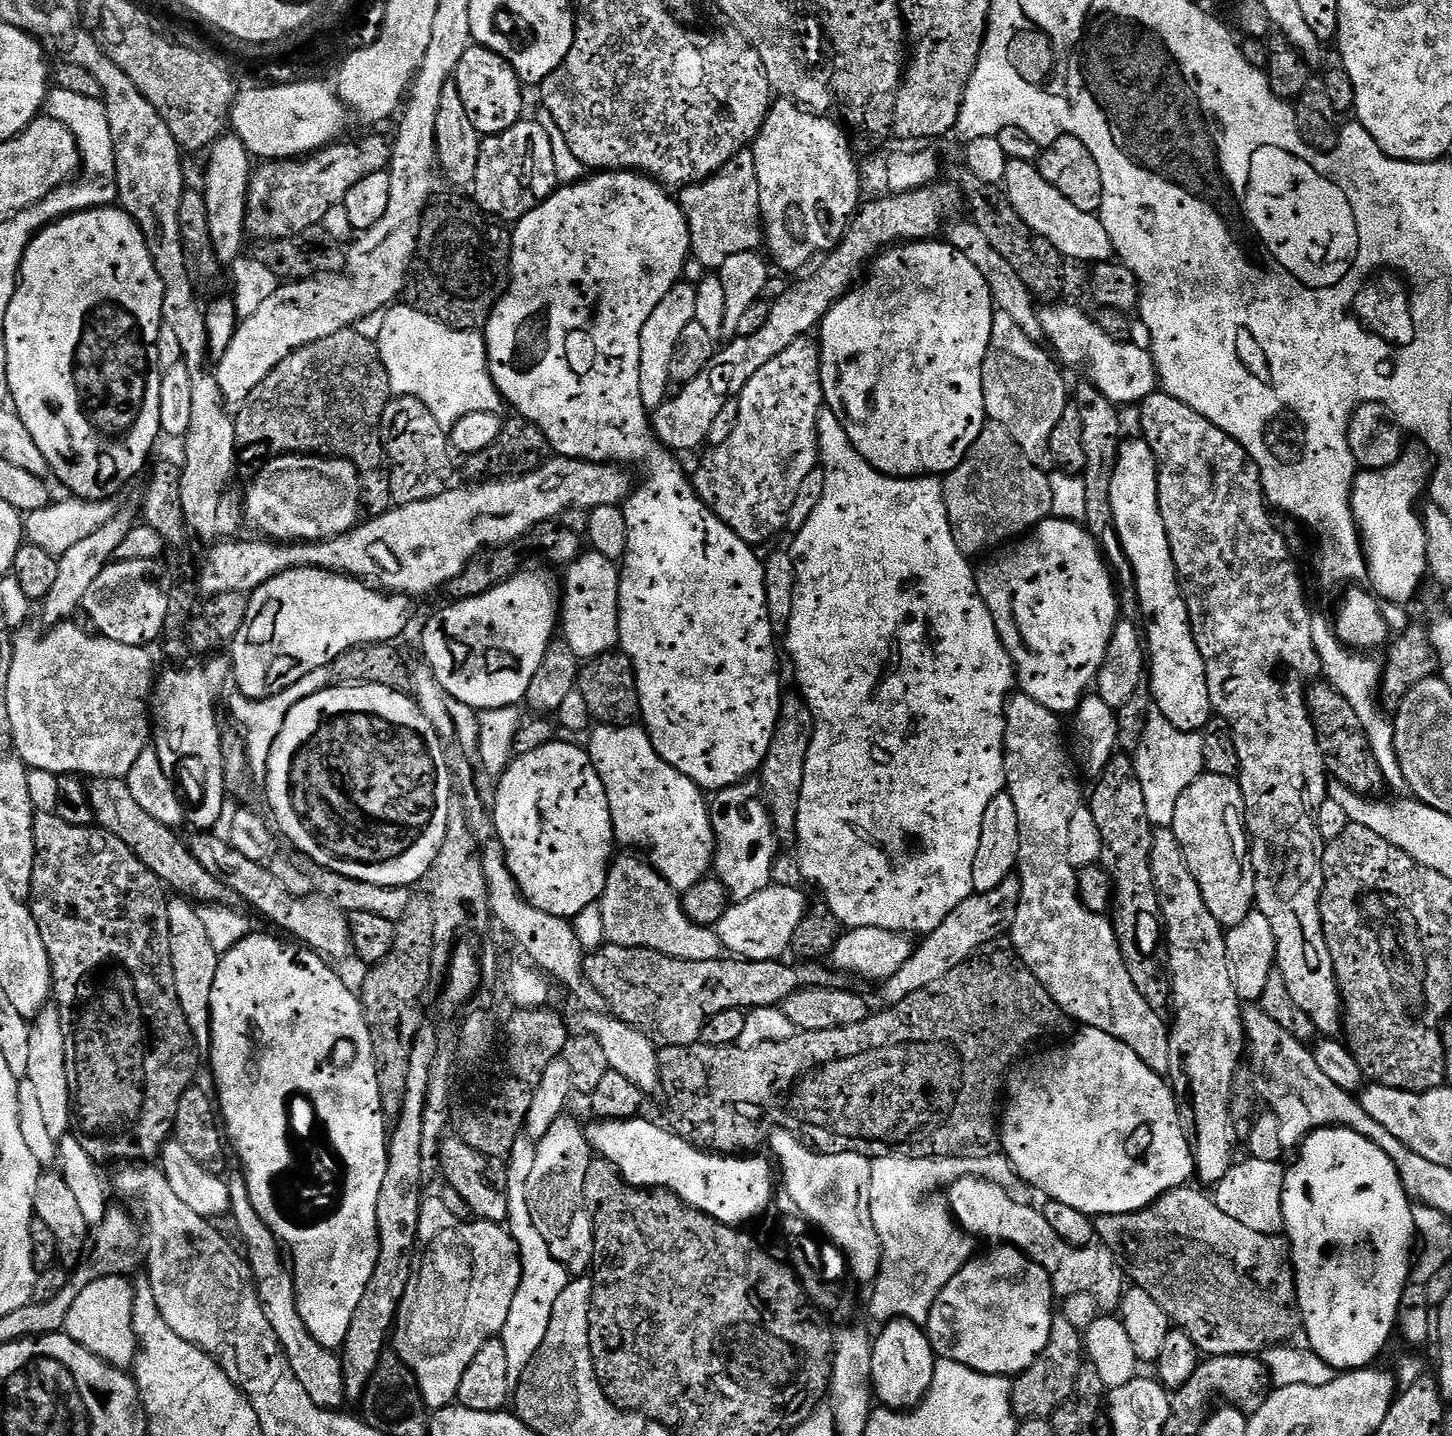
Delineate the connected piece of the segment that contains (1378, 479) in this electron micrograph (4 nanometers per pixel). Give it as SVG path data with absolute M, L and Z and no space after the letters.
M1416 447L1405 450L1394 466L1386 466L1382 470L1357 471L1356 480L1352 483L1352 517L1356 520L1364 558L1368 562L1368 580L1376 587L1374 592L1377 597L1385 596L1385 601L1401 606L1415 598L1420 583L1428 576L1428 530L1418 505L1421 503L1420 495L1423 492L1425 495L1430 484L1430 460L1423 447Z

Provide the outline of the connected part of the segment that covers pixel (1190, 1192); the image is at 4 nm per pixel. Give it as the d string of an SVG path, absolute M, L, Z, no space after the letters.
M1185 1186L1175 1188L1172 1192L1166 1192L1164 1195L1159 1196L1150 1206L1146 1206L1137 1212L1095 1217L1096 1234L1099 1243L1116 1255L1126 1273L1127 1279L1135 1287L1146 1290L1146 1294L1150 1294L1150 1298L1154 1298L1154 1302L1158 1302L1158 1306L1162 1306L1162 1310L1166 1310L1169 1321L1177 1329L1189 1335L1205 1357L1247 1356L1249 1354L1260 1354L1265 1349L1275 1348L1277 1345L1287 1345L1292 1340L1290 1339L1291 1336L1295 1332L1299 1333L1302 1328L1300 1303L1296 1297L1296 1269L1292 1267L1291 1244L1286 1242L1283 1235L1267 1236L1255 1230L1250 1230L1249 1227L1242 1226L1242 1223L1238 1222L1237 1219L1230 1218L1229 1215L1224 1214L1207 1191L1201 1190L1199 1187L1196 1187L1197 1189L1192 1187Z

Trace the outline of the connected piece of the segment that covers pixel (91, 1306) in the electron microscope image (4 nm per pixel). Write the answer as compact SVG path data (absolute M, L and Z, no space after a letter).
M107 1276L98 1278L98 1282L90 1282L90 1286L74 1298L74 1306L70 1306L70 1314L64 1323L64 1332L70 1339L121 1370L131 1369L135 1365L138 1351L134 1330L136 1292L132 1282L122 1276Z

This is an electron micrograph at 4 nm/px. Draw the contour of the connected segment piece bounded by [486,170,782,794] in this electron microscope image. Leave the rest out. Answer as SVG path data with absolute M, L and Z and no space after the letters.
M609 172L589 175L577 184L557 187L551 196L542 201L530 214L515 221L512 233L512 275L507 292L501 295L486 325L488 345L488 369L496 383L496 389L509 405L517 408L523 419L529 420L550 442L557 457L588 460L590 463L631 466L644 464L644 485L637 487L622 507L628 527L628 549L620 568L620 643L619 647L628 655L636 671L636 685L640 699L640 720L657 754L667 764L674 766L678 774L686 774L705 793L715 794L735 784L755 777L763 769L764 760L774 738L774 730L780 721L780 664L776 661L777 633L772 631L770 614L766 606L766 582L764 581L764 560L756 557L757 549L747 544L726 522L707 508L696 492L695 483L684 473L677 453L665 448L656 433L652 431L649 409L642 402L640 389L640 359L642 358L642 326L646 318L654 314L654 306L670 294L670 290L681 279L684 263L690 260L692 239L684 209L675 199L668 196L655 180L638 172Z

